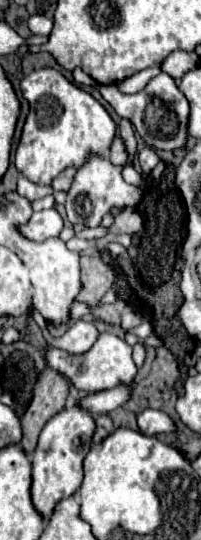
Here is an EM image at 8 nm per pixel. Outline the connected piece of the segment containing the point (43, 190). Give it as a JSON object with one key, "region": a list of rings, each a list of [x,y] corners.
{"region":[[[24,176],[18,178],[18,194],[26,196],[26,198],[30,198],[30,200],[38,200],[38,198],[42,198],[42,196],[46,196],[46,194],[52,194],[52,192],[54,192],[54,190],[52,190],[50,186],[38,186],[38,184],[30,182],[30,180],[24,178]]]}

